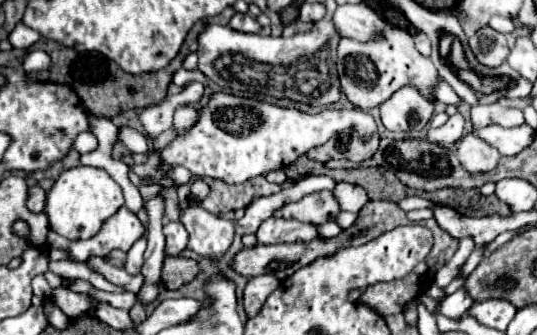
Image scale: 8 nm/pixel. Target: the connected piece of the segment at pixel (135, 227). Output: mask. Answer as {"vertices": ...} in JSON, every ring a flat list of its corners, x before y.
{"vertices":[[123,205,113,217,109,217,103,223,101,231,97,235,93,235,91,239,87,239,87,241,69,241,69,239,63,239,61,235,57,235,55,231,49,231,45,247,61,247,61,249,71,253,73,261,85,261,91,255,105,257,113,249,129,251,129,247,143,233,145,233,145,225,139,221,137,213,129,211]]}

